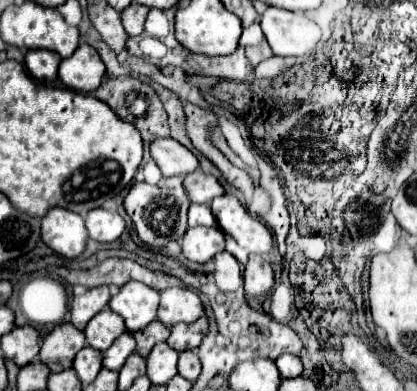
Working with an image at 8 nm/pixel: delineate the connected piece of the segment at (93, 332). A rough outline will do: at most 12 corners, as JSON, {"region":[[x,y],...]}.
{"region":[[104,309],[84,329],[92,349],[106,351],[120,337],[122,317]]}

